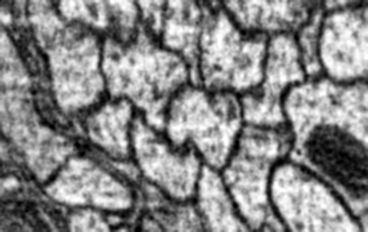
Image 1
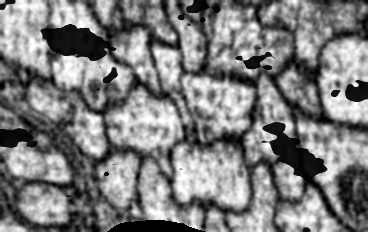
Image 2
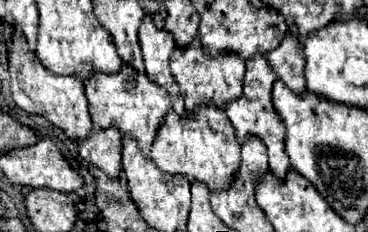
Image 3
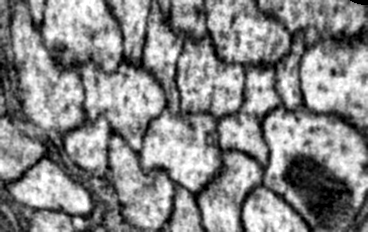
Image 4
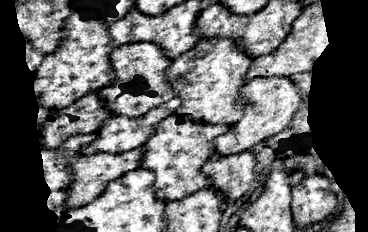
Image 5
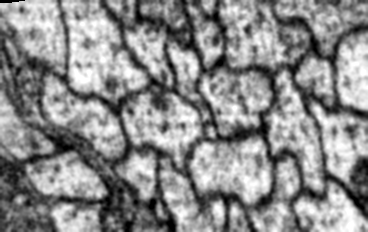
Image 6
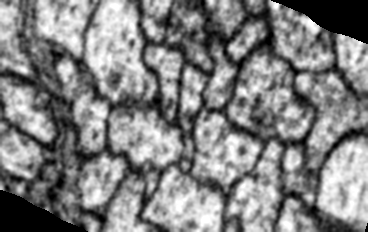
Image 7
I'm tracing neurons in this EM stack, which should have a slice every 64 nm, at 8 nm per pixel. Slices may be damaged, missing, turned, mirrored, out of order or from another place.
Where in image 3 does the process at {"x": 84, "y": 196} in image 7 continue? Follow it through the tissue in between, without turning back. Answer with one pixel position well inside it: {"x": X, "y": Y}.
{"x": 103, "y": 147}

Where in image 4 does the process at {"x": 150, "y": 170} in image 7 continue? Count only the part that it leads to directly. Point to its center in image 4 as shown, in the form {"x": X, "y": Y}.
{"x": 131, "y": 98}

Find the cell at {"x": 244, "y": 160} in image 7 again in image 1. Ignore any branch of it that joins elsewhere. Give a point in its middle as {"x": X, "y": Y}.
{"x": 231, "y": 60}

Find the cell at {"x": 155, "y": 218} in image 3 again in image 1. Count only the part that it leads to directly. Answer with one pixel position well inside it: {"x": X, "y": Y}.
{"x": 177, "y": 172}

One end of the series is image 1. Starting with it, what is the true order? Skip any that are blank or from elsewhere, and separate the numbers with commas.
1, 4, 5, 3, 6, 2, 7

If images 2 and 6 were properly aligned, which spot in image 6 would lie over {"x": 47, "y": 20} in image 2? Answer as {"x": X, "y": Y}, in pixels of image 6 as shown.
{"x": 64, "y": 35}

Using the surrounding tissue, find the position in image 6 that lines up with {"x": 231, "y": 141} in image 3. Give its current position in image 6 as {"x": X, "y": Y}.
{"x": 262, "y": 146}

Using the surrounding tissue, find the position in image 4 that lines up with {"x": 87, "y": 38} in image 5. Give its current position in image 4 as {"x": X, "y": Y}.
{"x": 261, "y": 56}

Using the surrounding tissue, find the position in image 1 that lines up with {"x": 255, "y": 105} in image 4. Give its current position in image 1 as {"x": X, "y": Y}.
{"x": 277, "y": 87}

